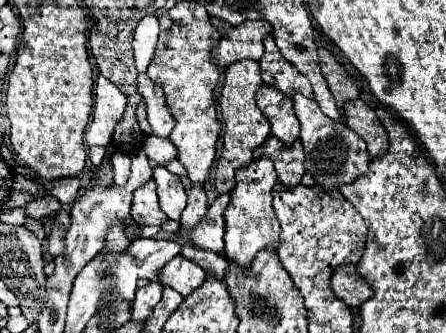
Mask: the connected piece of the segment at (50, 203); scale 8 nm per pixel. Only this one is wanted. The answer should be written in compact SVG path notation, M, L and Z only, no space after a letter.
M46 195L46 197L38 199L38 201L26 203L24 209L26 209L26 215L28 215L30 219L44 219L44 217L48 217L48 215L52 215L52 213L58 213L58 211L62 209L62 205L58 203L56 197Z

